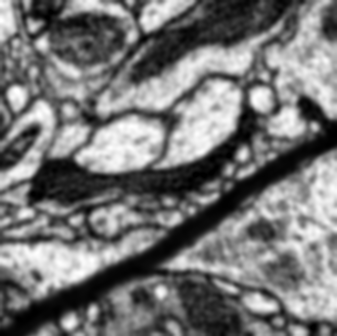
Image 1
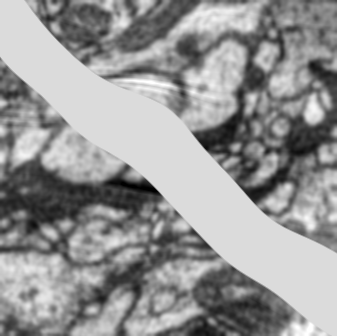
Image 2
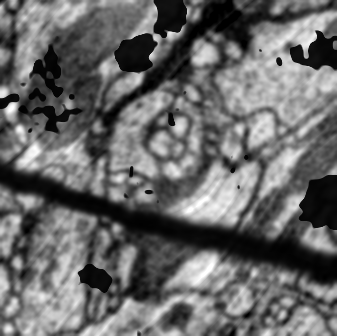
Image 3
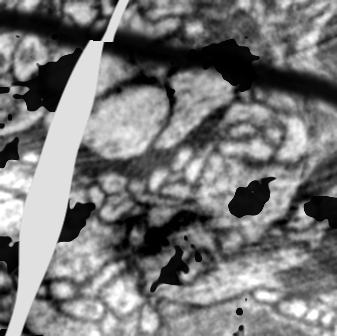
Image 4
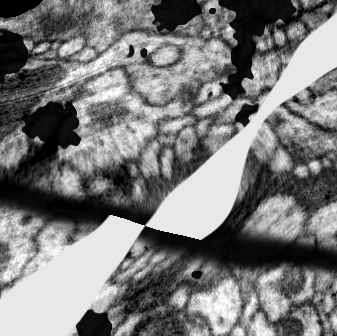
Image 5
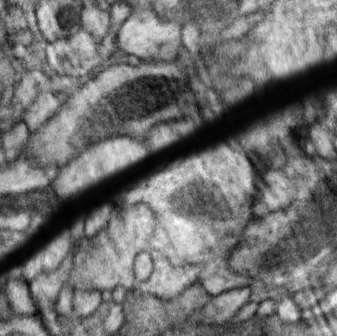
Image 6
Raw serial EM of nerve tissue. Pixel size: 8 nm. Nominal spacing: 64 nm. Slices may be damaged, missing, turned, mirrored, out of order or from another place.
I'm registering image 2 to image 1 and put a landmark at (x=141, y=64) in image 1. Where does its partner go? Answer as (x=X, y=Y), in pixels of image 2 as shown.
(x=139, y=35)

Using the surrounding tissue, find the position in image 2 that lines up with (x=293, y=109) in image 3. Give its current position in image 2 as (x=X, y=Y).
(x=287, y=25)

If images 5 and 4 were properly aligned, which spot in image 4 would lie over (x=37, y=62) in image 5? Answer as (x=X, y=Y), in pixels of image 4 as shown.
(x=330, y=296)

